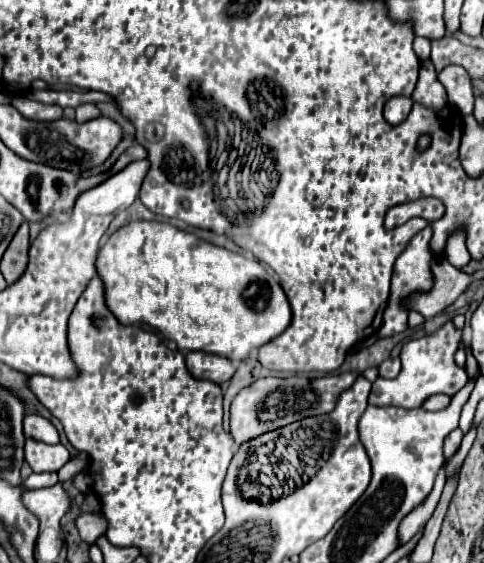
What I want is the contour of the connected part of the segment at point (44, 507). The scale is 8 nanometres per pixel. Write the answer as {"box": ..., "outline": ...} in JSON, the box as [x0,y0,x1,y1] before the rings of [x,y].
{"box":[24,485,68,533],"outline":[[[54,485],[54,487],[44,487],[44,489],[30,489],[24,495],[24,505],[28,511],[32,511],[42,527],[42,533],[46,533],[46,529],[54,527],[58,531],[58,521],[62,519],[62,515],[68,511],[68,495],[64,493],[62,485]]]}

